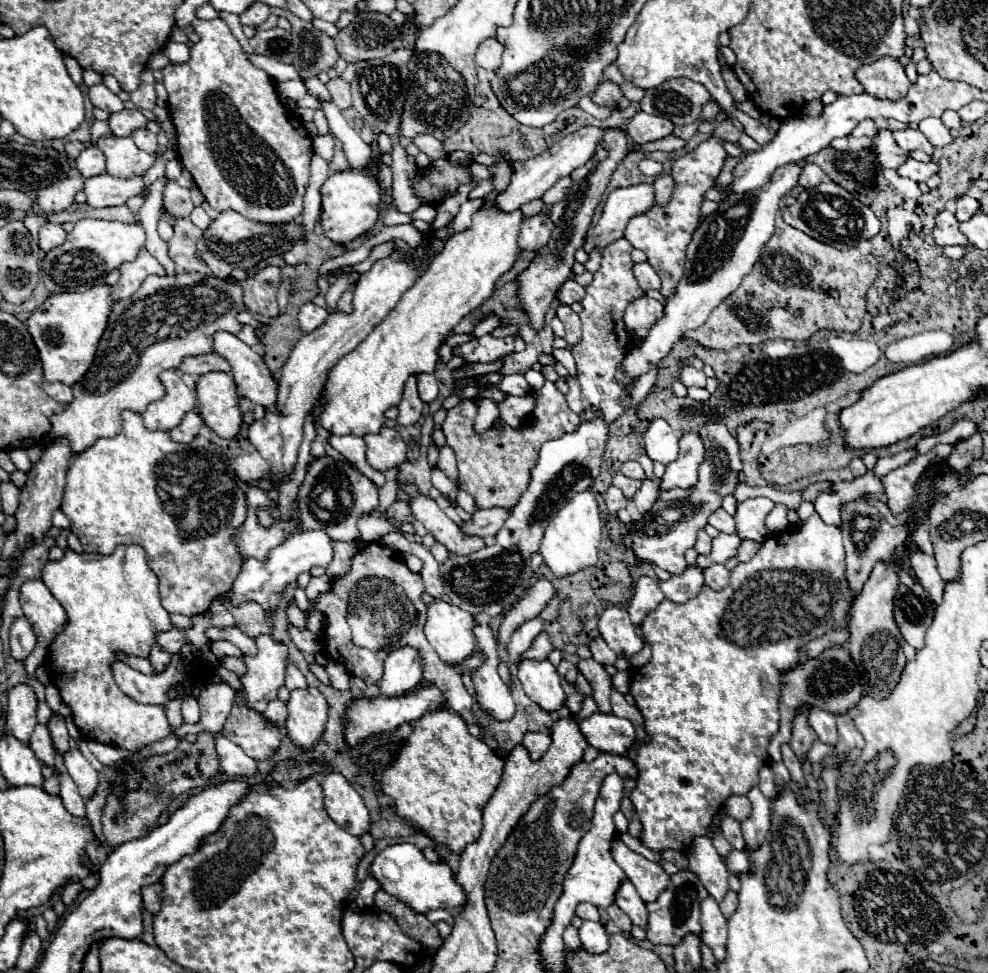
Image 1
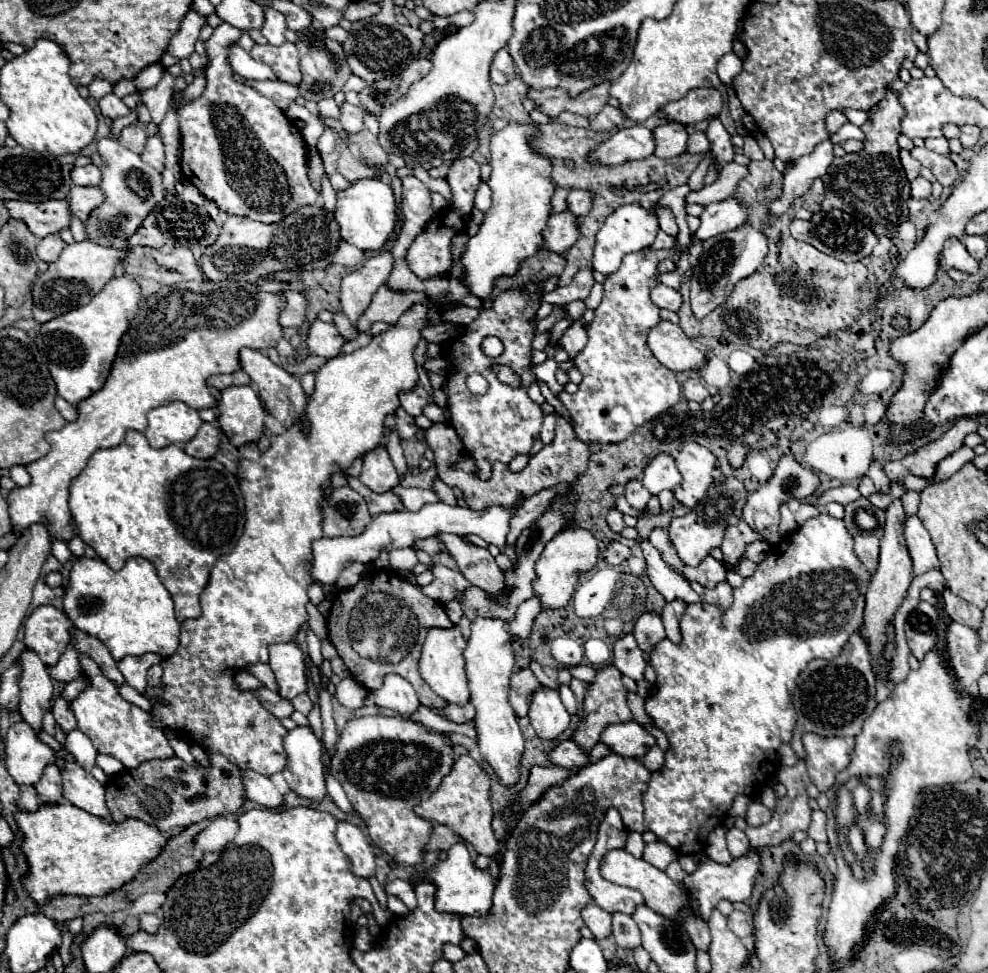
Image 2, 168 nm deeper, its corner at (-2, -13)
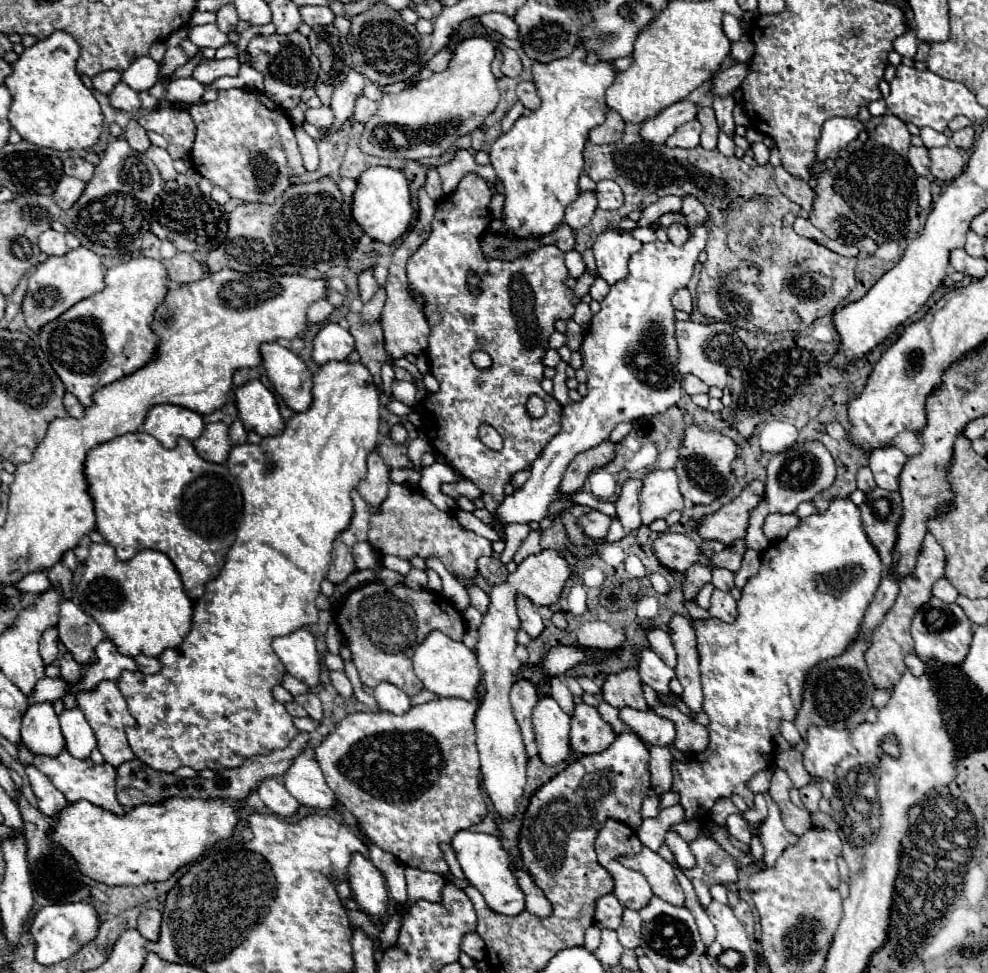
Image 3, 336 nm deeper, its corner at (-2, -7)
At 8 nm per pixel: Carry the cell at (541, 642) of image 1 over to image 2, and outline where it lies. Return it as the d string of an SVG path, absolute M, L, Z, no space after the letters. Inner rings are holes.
M520 669L510 677L510 703L518 717L524 717L528 713L528 705L532 699L532 693L536 691L538 679L530 669Z

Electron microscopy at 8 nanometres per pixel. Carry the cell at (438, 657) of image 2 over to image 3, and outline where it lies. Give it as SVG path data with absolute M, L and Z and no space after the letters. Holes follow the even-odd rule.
M432 631L416 649L414 657L414 673L424 683L424 689L440 695L440 697L460 697L466 701L472 701L476 697L476 687L482 679L480 665L476 661L474 651L470 651L464 643L456 643L448 639L440 631Z

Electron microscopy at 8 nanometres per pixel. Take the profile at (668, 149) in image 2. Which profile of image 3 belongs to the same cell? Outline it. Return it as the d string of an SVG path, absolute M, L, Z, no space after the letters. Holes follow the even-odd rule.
M694 119L692 123L684 123L676 129L676 133L672 137L668 137L666 145L668 147L684 147L684 149L694 149L700 145L700 133L702 133L702 125Z

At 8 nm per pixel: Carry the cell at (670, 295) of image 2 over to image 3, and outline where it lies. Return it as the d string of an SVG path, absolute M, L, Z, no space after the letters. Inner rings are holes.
M680 289L680 291L672 297L672 305L674 305L678 311L690 313L690 311L692 311L692 295L688 295L688 289Z

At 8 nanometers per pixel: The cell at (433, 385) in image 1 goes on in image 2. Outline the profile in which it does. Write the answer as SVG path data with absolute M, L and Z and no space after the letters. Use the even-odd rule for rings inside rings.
M416 387L410 393L400 393L400 405L406 409L406 413L410 413L412 417L420 415L422 409L430 403L430 395L424 387Z

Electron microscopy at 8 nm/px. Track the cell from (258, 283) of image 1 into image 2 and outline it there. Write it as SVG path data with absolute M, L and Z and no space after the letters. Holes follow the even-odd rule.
M280 289L280 295L284 299L284 307L280 311L280 325L282 327L300 327L306 313L306 299L294 291L294 289Z

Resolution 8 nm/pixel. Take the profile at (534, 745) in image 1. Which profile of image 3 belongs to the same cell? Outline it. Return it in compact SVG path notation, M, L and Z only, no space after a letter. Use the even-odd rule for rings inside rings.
M586 703L576 705L570 731L570 743L576 753L600 753L614 741L614 737L616 733L612 725L600 717L596 707Z

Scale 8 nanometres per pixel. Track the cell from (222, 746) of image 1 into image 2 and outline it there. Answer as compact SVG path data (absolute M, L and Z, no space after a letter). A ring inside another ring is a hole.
M242 769L242 783L244 783L244 791L246 791L246 797L264 805L264 807L270 807L270 809L276 809L280 803L282 803L282 793L276 791L276 787L272 785L272 781L264 775L258 775L250 769Z

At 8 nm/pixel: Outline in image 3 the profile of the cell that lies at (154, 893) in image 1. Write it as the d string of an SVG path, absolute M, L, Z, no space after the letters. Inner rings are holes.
M148 909L138 917L136 929L148 941L156 941L160 937L160 921L162 921L162 913L156 909Z

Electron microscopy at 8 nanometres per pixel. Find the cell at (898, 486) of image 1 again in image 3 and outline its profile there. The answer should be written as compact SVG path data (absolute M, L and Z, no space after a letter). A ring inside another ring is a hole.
M928 533L924 537L924 543L922 543L922 549L918 553L918 559L916 559L916 567L910 575L904 577L904 583L900 583L900 595L896 597L896 603L892 605L892 609L884 615L882 623L872 631L870 635L870 647L866 649L864 653L864 659L866 659L866 665L868 665L868 671L870 671L870 677L876 685L876 689L886 689L892 693L894 685L900 681L900 677L904 675L906 667L904 667L904 657L910 655L910 653L916 653L914 651L914 641L912 641L912 635L910 635L910 625L912 625L912 619L916 615L916 611L930 601L932 597L932 587L934 583L944 577L944 551L942 547L936 543L936 539Z

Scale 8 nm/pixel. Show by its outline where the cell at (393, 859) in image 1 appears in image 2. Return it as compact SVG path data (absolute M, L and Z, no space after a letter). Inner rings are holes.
M464 843L452 845L448 849L448 859L432 865L430 871L416 871L410 877L410 883L412 885L430 883L436 887L436 893L434 893L436 911L454 913L454 915L472 915L472 917L480 917L488 913L492 905L492 891L496 887L496 879L488 871L480 871L474 867L474 861L470 859L470 853Z

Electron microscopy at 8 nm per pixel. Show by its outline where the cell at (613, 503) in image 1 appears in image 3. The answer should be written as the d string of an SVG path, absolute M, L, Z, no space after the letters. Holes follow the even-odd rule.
M590 511L590 513L586 513L586 515L582 515L578 519L578 527L580 527L580 531L586 537L590 537L590 539L602 539L608 533L610 521L612 521L612 517L604 515L600 511Z

